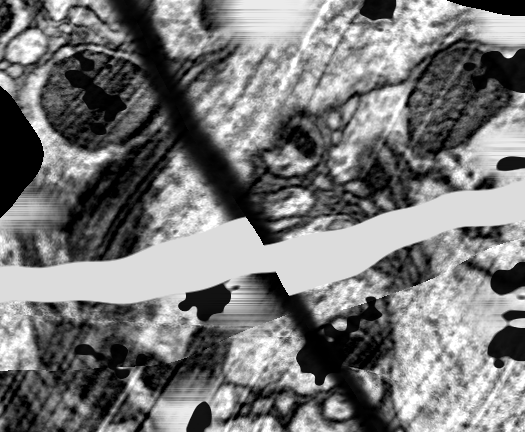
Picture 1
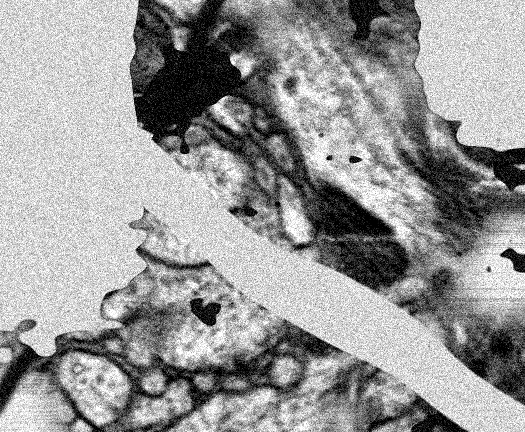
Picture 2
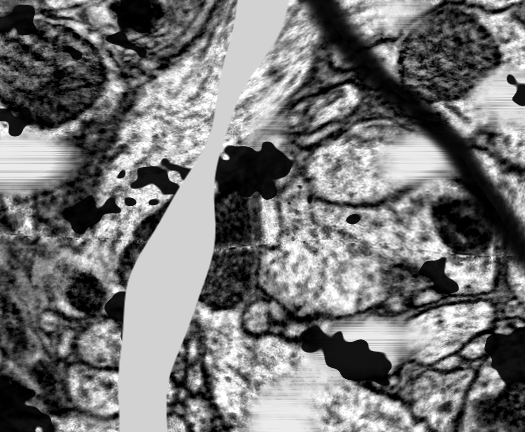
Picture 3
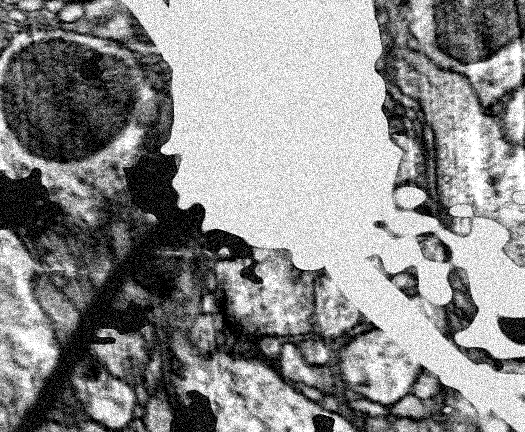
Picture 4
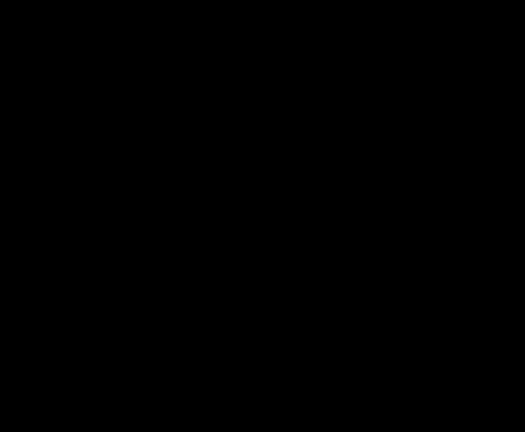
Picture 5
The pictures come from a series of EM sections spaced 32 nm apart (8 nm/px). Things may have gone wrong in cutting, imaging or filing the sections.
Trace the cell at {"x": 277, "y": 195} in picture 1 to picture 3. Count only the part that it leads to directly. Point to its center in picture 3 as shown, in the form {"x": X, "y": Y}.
{"x": 336, "y": 103}

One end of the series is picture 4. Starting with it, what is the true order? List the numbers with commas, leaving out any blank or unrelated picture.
4, 2, 3, 1

